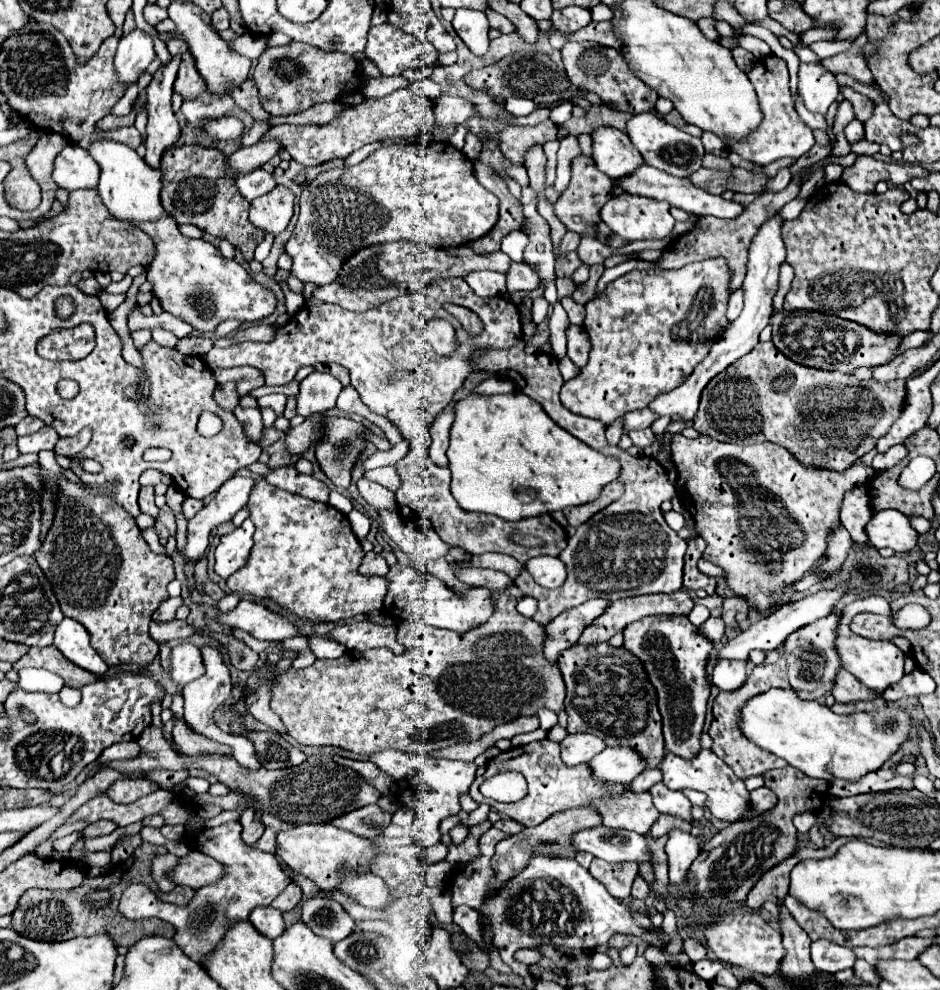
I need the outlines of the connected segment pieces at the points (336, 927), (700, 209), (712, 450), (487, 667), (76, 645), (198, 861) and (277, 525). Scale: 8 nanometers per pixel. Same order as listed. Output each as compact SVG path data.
M312 896L302 902L302 922L318 936L330 942L344 940L354 930L348 912L328 896Z
M642 164L642 166L638 166L632 174L616 180L616 186L622 188L624 192L628 192L628 194L646 196L646 198L652 198L652 200L664 200L664 202L668 202L670 206L676 206L676 208L682 208L682 210L686 210L686 212L700 214L700 216L712 214L712 216L716 216L716 218L736 218L736 216L742 212L742 206L740 206L740 204L736 204L736 202L732 202L732 200L724 200L722 196L708 194L706 190L696 188L688 178L670 176L670 174L666 174L666 172L660 172L658 168L648 166L648 164Z
M672 434L672 460L678 468L676 492L680 494L682 506L688 508L694 518L696 532L706 540L704 560L720 566L728 588L744 598L752 610L760 616L770 614L782 600L784 590L812 572L822 562L828 548L828 534L840 524L840 506L844 494L854 490L858 484L868 482L876 472L864 464L850 466L844 472L806 466L786 448L774 442L760 442L752 446L724 444L710 436L698 436L696 440Z
M512 584L508 590L504 590L502 594L494 594L496 598L496 612L488 618L488 622L484 622L480 628L474 628L472 632L450 632L450 630L440 630L440 628L432 628L420 622L402 622L398 626L398 636L396 640L404 646L402 654L394 654L390 648L370 648L364 652L358 650L346 650L340 658L336 660L316 660L312 666L296 670L296 668L288 668L286 672L278 674L272 680L272 700L270 700L270 708L282 718L286 732L298 740L300 744L306 746L340 746L344 750L356 752L356 754L376 754L382 750L400 750L400 752L432 752L432 750L442 750L460 742L474 742L480 740L484 734L488 734L490 730L494 730L498 724L506 724L512 722L520 716L536 716L540 708L548 708L552 712L562 712L564 710L564 696L566 696L566 686L562 680L562 672L558 668L558 664L546 660L542 648L544 648L544 640L546 640L546 632L540 624L536 624L530 618L524 618L518 610L516 610L516 600L522 596L522 592Z
M64 618L56 626L54 634L54 646L76 666L94 672L98 676L104 676L108 670L106 662L100 658L100 654L90 646L90 636L88 630L76 622L74 618Z
M192 850L182 856L176 870L170 874L176 884L190 886L194 890L218 882L220 876L224 876L224 866L198 850Z
M264 480L254 484L246 508L256 526L254 546L248 564L226 580L232 592L272 600L312 624L348 620L384 606L388 578L358 572L364 550L342 512L330 504L272 488Z

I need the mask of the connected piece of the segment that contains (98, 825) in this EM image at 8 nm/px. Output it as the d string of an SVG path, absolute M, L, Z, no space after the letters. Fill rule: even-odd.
M100 820L100 822L94 822L94 824L90 824L88 828L80 830L80 834L82 834L84 838L98 838L98 836L110 834L110 832L114 832L114 830L116 830L116 824L114 824L114 822L110 822L110 820Z

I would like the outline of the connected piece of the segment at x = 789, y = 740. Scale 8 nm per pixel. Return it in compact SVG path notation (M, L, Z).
M772 688L746 700L740 710L740 732L760 746L784 758L812 778L858 780L866 772L878 770L896 748L910 736L912 716L900 708L880 708L874 714L838 716L828 706L800 700L792 690Z

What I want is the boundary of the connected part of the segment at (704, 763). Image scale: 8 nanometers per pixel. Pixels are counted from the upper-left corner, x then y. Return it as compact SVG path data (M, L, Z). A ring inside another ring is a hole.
M700 750L694 758L682 758L676 756L672 752L666 752L666 756L662 758L660 766L662 770L662 782L670 788L670 790L684 790L684 788L692 788L692 790L700 790L708 796L708 810L712 812L714 818L726 820L726 822L736 822L742 816L748 816L748 790L744 786L744 782L740 778L734 776L734 772L730 770L728 764L724 764L712 750Z

